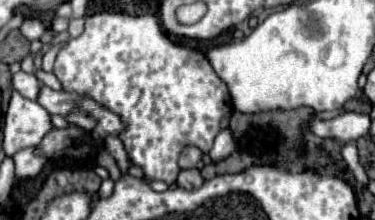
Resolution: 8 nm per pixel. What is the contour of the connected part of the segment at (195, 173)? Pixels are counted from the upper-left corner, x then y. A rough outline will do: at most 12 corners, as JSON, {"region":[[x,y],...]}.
{"region":[[181,170],[177,186],[199,188],[203,178],[199,170]]}

